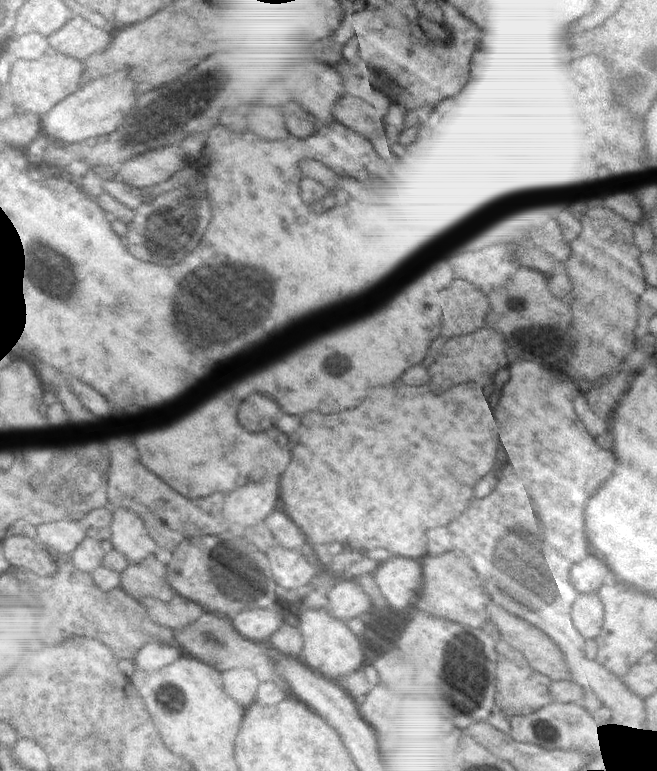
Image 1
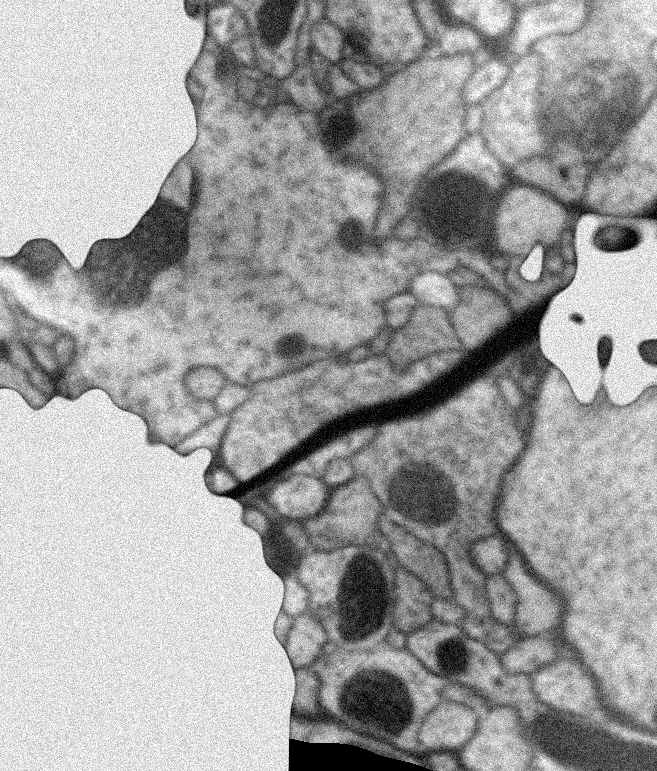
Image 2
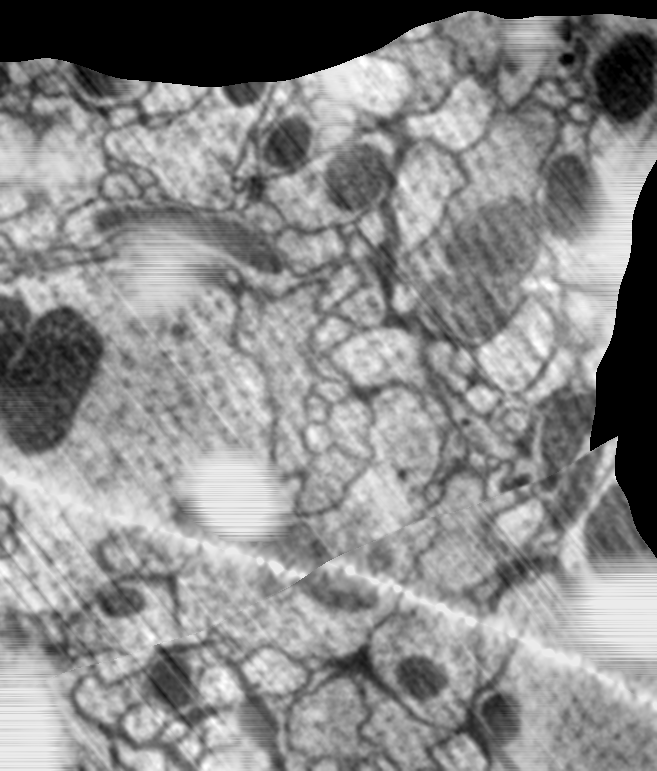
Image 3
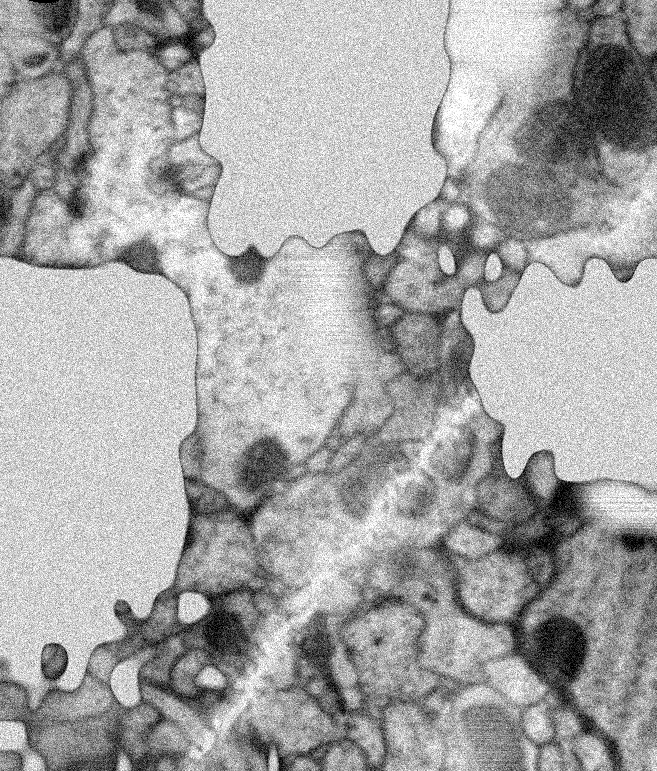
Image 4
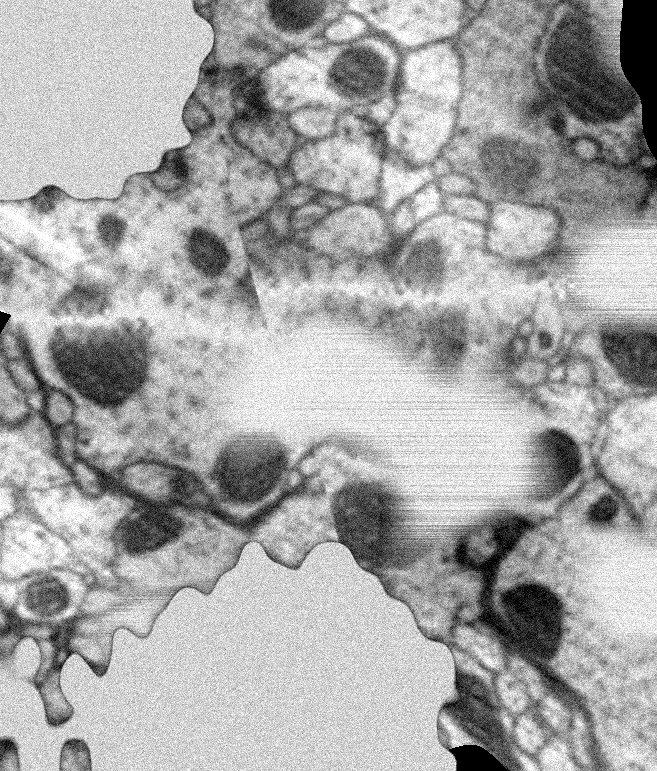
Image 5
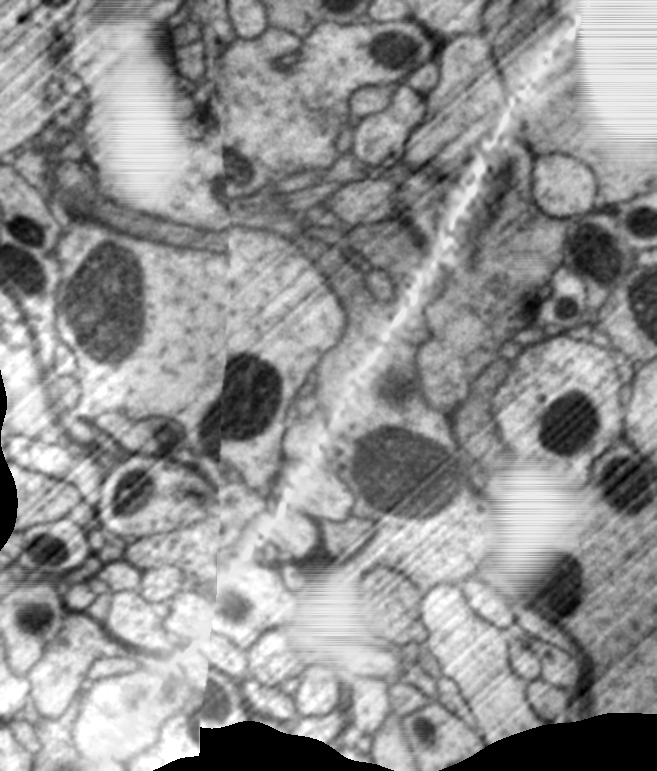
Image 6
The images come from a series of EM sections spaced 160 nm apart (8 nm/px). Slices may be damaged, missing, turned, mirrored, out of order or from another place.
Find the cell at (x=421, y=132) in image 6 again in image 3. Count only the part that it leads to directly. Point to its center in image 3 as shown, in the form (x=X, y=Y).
(x=427, y=175)

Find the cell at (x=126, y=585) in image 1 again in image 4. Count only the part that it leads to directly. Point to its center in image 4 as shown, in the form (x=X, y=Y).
(x=78, y=696)

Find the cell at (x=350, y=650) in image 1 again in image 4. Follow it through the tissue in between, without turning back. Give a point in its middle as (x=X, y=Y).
(x=291, y=723)

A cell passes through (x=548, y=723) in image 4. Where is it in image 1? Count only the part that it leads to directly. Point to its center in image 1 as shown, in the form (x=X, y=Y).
(x=535, y=549)

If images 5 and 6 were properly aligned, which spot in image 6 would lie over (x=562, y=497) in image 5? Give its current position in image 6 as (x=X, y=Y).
(x=589, y=451)

